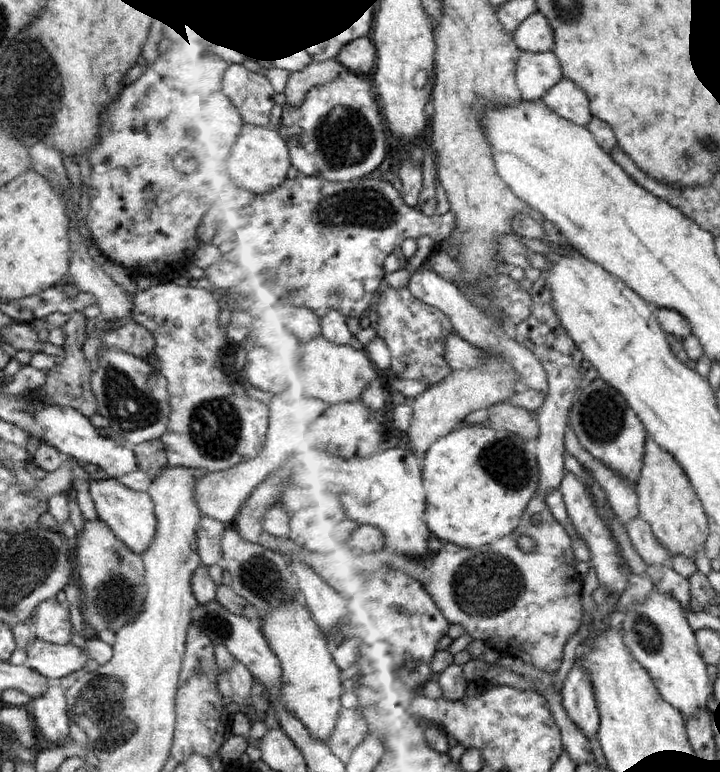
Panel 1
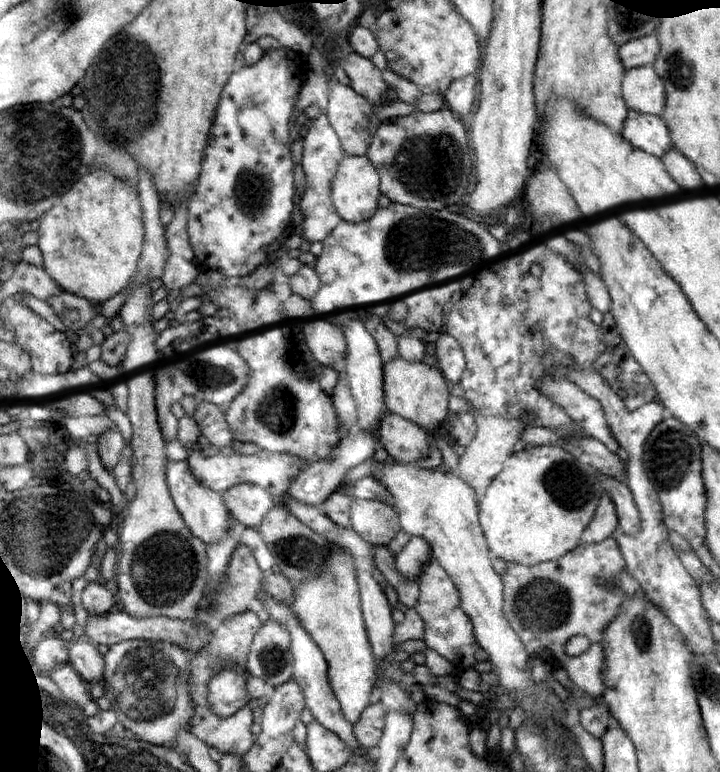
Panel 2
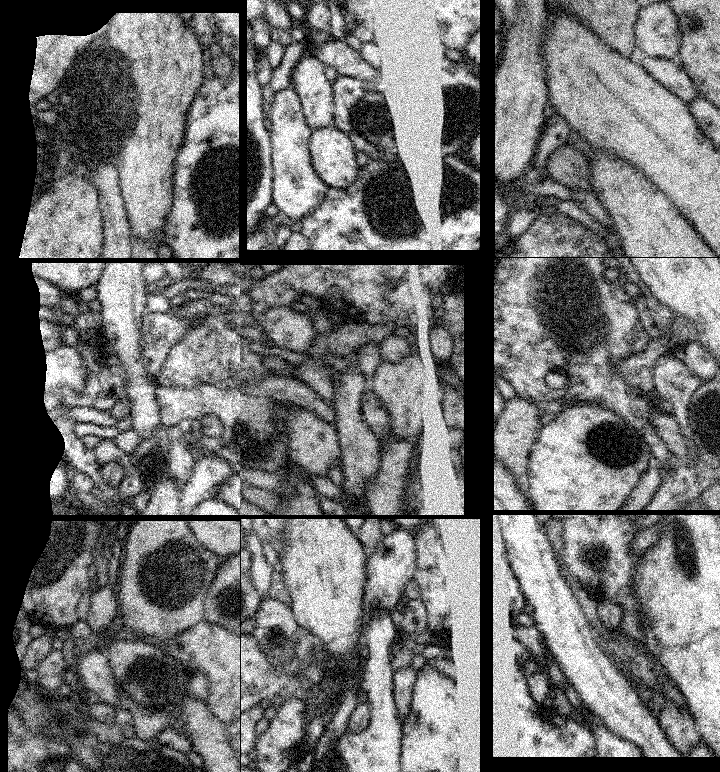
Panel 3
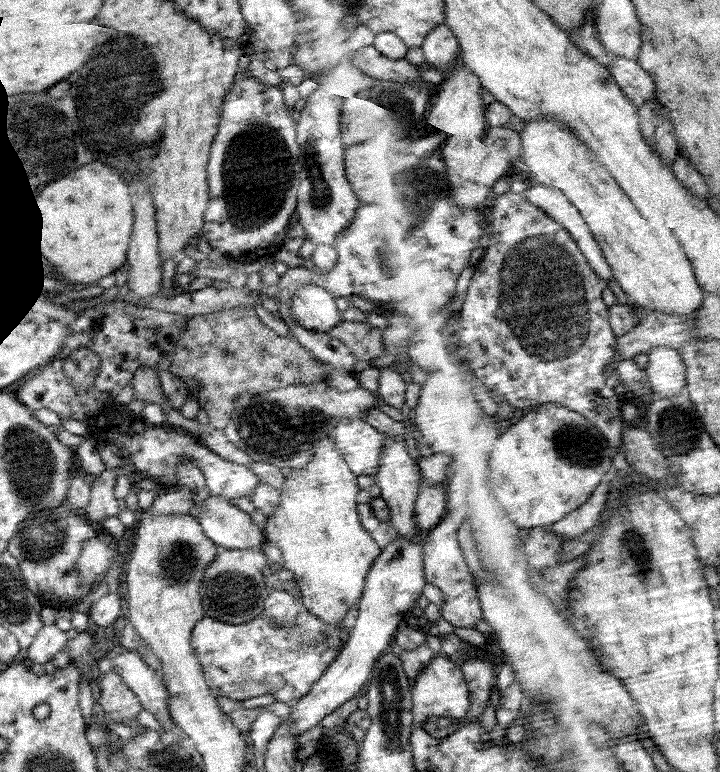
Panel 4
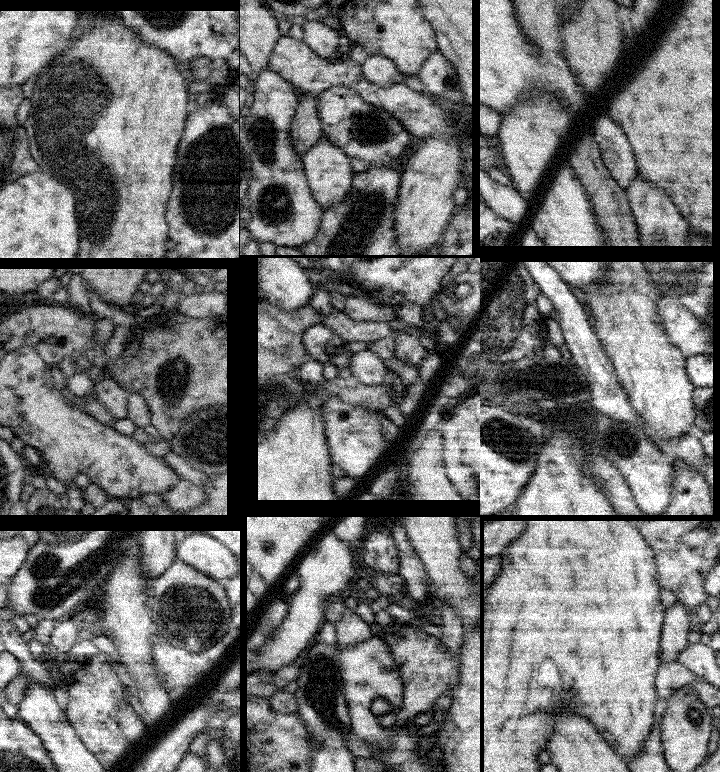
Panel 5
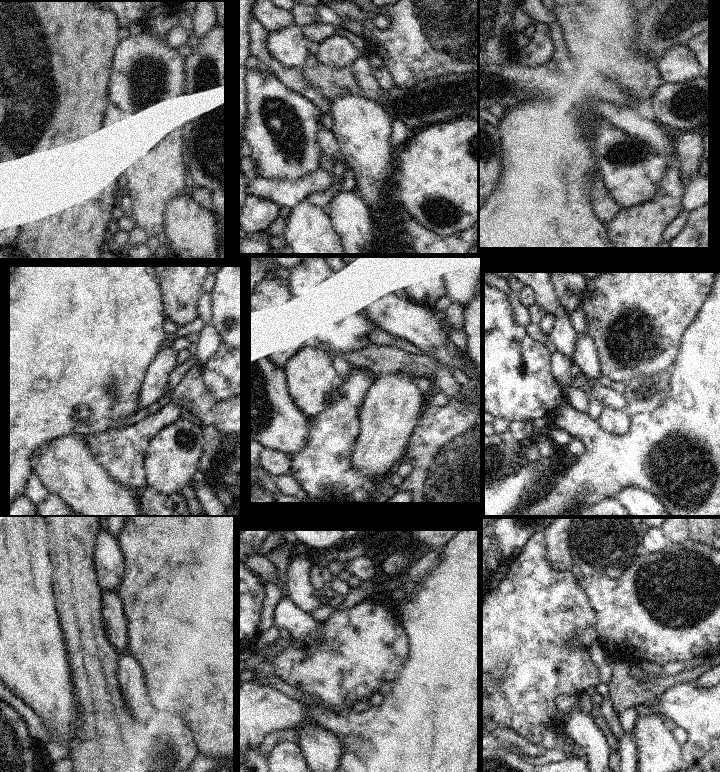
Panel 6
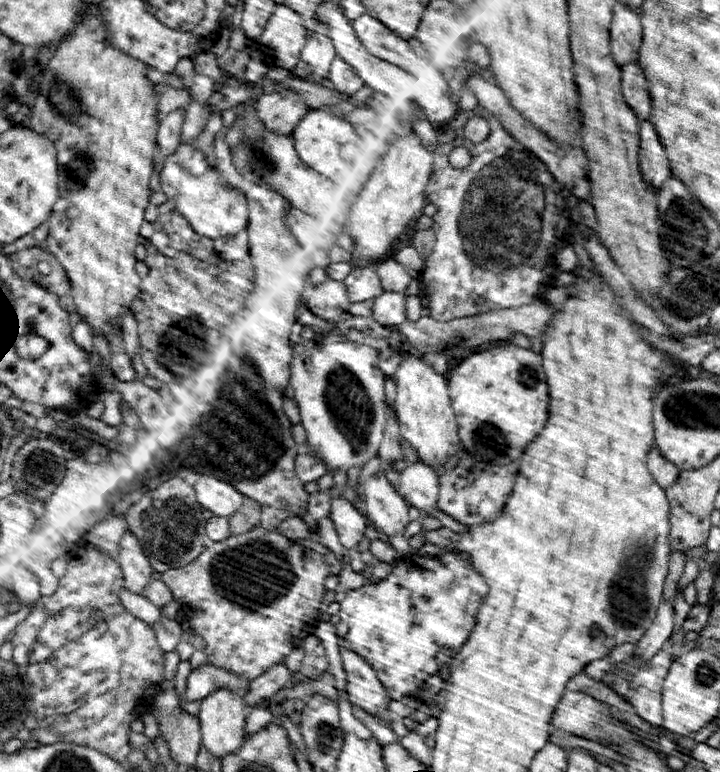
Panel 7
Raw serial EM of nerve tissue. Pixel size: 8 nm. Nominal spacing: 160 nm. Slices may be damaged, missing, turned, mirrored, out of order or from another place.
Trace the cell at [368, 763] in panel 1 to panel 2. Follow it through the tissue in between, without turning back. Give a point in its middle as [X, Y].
[400, 726]

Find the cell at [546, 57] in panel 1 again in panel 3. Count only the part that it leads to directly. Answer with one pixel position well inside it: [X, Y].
[675, 79]

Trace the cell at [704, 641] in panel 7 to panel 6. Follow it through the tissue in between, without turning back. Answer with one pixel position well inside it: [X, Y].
[230, 373]

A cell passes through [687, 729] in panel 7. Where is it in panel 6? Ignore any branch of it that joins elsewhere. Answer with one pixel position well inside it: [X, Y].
[171, 461]

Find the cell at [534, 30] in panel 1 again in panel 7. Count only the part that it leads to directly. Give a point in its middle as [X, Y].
[627, 27]

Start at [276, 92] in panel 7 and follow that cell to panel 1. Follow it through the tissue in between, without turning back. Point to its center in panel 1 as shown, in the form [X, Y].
[252, 94]

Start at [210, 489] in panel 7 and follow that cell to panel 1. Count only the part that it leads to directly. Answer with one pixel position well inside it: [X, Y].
[132, 514]

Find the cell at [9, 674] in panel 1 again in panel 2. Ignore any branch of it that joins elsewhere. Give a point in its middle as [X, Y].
[85, 658]

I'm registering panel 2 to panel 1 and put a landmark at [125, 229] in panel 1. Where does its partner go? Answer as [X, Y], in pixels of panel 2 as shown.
[206, 220]

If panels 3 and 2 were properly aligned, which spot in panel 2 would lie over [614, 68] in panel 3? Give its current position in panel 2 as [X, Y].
[602, 126]

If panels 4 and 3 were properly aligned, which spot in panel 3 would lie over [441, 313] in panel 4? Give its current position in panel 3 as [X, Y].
[432, 328]

